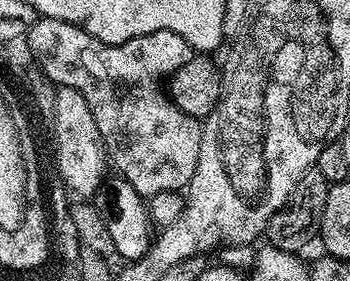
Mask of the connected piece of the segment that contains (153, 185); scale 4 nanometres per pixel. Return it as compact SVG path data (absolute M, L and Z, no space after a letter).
M39 17L24 36L35 62L47 78L58 87L76 89L84 101L88 101L88 109L92 109L92 118L96 120L96 129L113 170L115 167L118 170L115 172L126 179L136 193L149 197L189 187L192 173L196 173L196 161L200 161L202 123L177 107L164 90L164 84L170 76L180 70L192 54L188 41L184 41L180 33L157 31L144 37L132 37L132 41L124 41L120 45L112 45L92 37L68 21Z

